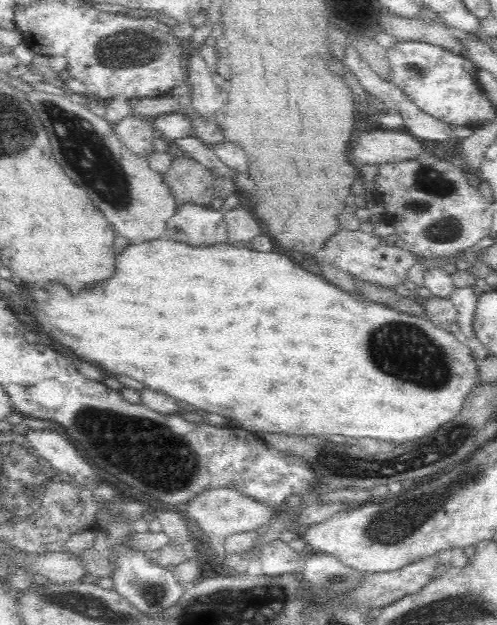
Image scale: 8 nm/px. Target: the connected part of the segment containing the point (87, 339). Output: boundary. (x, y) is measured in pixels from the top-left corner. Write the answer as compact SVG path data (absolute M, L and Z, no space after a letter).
M160 237L140 244L129 243L129 245L121 253L117 254L116 272L114 272L114 276L112 276L110 280L106 280L106 282L102 282L102 284L94 284L92 288L86 288L82 294L76 294L76 296L72 296L72 294L64 288L64 284L54 282L54 284L48 284L48 286L44 288L42 298L40 298L40 296L34 296L35 304L29 303L29 313L32 313L34 318L36 318L36 330L44 332L44 334L46 334L48 338L52 338L54 342L58 342L58 344L62 344L62 346L70 348L70 350L72 350L76 356L80 356L83 361L88 361L97 367L101 367L109 375L118 374L118 376L128 376L128 378L134 378L134 380L142 382L146 388L154 388L154 390L158 390L158 392L164 392L164 394L172 396L172 398L175 398L177 401L184 402L184 404L190 404L190 406L194 406L194 408L198 408L198 410L216 412L216 414L220 414L222 418L227 418L230 422L234 422L236 426L242 426L242 429L249 430L252 433L265 432L294 436L319 437L326 437L328 434L340 434L340 436L345 436L347 442L364 442L376 439L392 443L393 445L399 445L416 440L417 438L422 438L427 434L432 434L439 428L442 428L444 424L452 422L452 420L454 420L454 418L456 418L458 413L462 410L466 397L468 397L472 390L476 388L476 384L479 382L478 361L472 357L472 352L470 351L468 345L460 343L451 332L446 331L444 328L438 328L432 321L426 319L425 317L410 316L406 313L398 312L389 306L375 303L369 301L368 299L344 292L341 288L333 286L323 277L312 274L312 272L302 270L302 268L300 268L300 266L296 266L296 264L294 264L288 256L284 256L284 252L282 252L282 254L280 254L278 250L260 252L259 250L250 249L248 246L229 245L226 243L210 244L210 246L190 246L186 243L176 242L165 237Z

